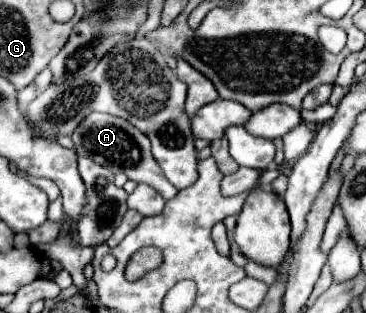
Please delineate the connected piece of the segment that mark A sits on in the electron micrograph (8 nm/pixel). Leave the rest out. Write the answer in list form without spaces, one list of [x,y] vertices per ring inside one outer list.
[[[91,113],[73,131],[71,139],[75,143],[75,153],[77,155],[87,155],[89,159],[93,159],[95,163],[107,167],[113,173],[125,173],[135,183],[147,183],[149,187],[159,191],[159,195],[163,195],[167,201],[173,199],[179,193],[167,181],[163,171],[157,167],[157,163],[151,155],[149,139],[137,127],[127,123],[125,119],[119,119],[119,117],[113,117],[113,115],[107,115],[107,113]]]

